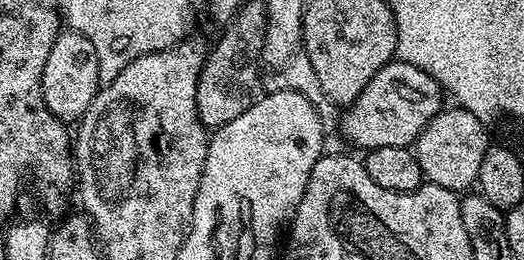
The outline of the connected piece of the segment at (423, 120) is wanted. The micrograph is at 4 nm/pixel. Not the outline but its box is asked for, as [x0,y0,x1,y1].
[340,60,444,152]

